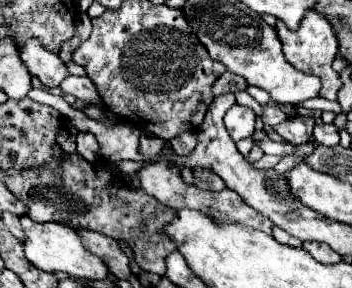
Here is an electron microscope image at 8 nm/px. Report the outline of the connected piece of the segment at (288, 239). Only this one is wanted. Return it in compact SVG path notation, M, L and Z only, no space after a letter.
M274 226L274 228L272 228L272 236L274 236L278 242L282 242L282 244L288 244L288 246L302 246L302 240L290 236L290 234L284 232L280 226Z

